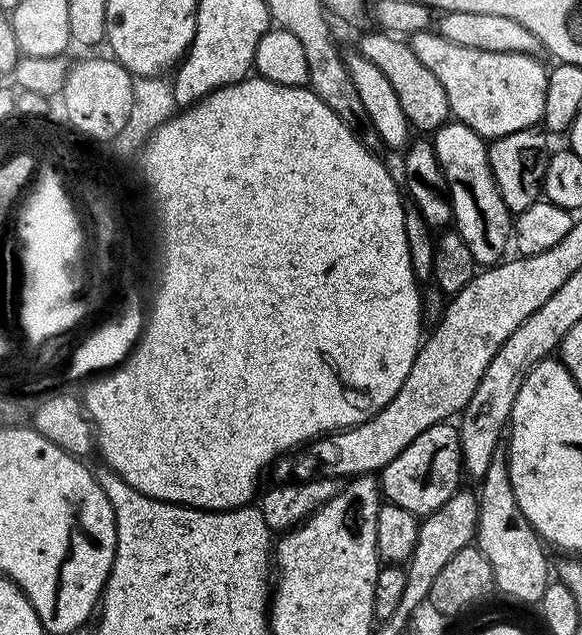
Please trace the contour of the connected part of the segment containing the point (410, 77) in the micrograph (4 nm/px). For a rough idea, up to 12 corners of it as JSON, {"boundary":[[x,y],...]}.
{"boundary":[[361,36],[409,127],[434,132],[452,112],[434,72],[403,37]]}

